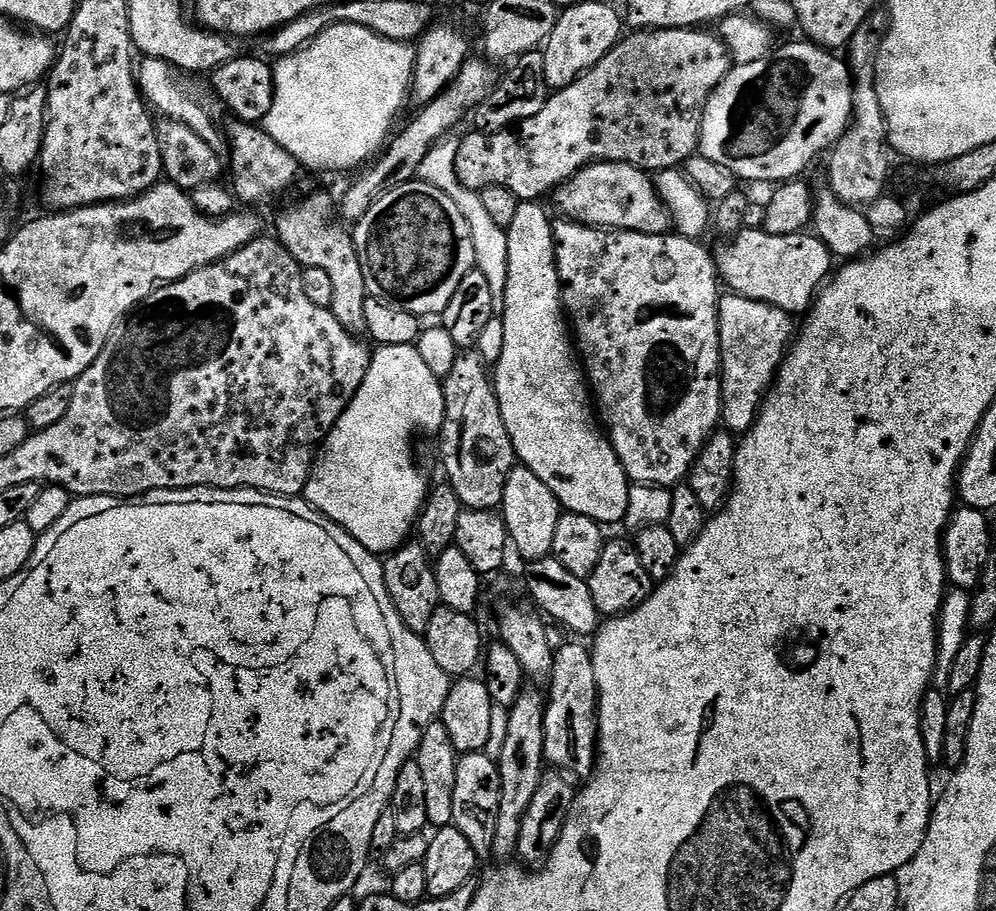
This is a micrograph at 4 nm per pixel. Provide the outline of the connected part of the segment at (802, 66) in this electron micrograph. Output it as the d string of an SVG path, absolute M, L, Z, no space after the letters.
M803 42L804 44L788 44L785 48L777 47L771 54L764 56L760 61L750 62L749 65L737 64L729 72L727 78L721 82L708 99L708 105L704 107L704 117L700 127L699 155L710 158L710 162L716 162L726 170L732 172L737 181L744 180L778 180L776 182L795 181L803 177L803 172L819 158L823 157L844 136L844 131L852 123L852 78L850 69L839 55L825 50L818 44Z

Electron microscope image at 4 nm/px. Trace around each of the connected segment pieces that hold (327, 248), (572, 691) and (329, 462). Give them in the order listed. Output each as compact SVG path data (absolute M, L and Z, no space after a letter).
M316 192L297 204L292 204L276 220L275 239L279 240L284 248L295 260L300 263L301 269L313 268L326 270L332 287L331 310L334 318L342 322L342 326L350 333L366 333L366 278L362 278L362 262L356 253L356 242L351 231L343 228L345 225L332 224L334 216L334 200L324 192Z
M584 642L559 645L554 658L552 678L546 685L546 703L544 705L544 729L546 746L544 758L553 769L569 777L587 778L592 775L598 755L598 697L594 662L589 645Z
M415 344L410 346L386 346L385 348L377 347L372 352L372 361L366 370L366 378L362 378L362 386L358 386L358 394L354 394L350 406L346 406L342 418L338 418L338 422L330 430L330 434L324 439L320 451L316 454L316 463L312 465L312 473L309 474L302 493L303 499L308 501L308 504L315 512L321 512L327 520L333 520L338 527L349 532L367 552L373 554L381 554L380 552L391 554L395 552L411 537L408 536L411 532L413 535L414 525L419 521L420 512L423 511L425 501L430 493L430 483L428 484L427 478L420 473L420 468L416 465L416 456L412 453L412 439L419 432L439 433L440 427L444 424L445 414L446 402L444 401L444 386L441 377L436 376L434 370L430 370L430 366L426 366L426 361L422 359L422 354L416 349Z

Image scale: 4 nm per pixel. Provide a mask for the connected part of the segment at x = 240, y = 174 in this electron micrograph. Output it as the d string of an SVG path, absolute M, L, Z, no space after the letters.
M243 122L233 123L232 128L232 181L231 187L237 197L248 204L260 204L279 192L284 192L296 180L296 175L302 172L300 163L270 134L264 131L263 127L245 124Z

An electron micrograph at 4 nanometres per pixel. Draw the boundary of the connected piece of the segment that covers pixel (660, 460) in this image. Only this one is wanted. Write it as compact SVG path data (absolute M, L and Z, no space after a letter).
M561 219L553 227L556 243L556 265L560 279L560 297L564 303L564 314L574 337L574 347L582 361L586 379L598 409L598 420L612 443L613 450L622 462L629 481L637 484L656 485L671 489L681 483L692 470L702 446L712 433L717 431L720 418L720 339L718 338L718 306L722 295L722 284L718 279L713 253L703 248L700 240L688 240L679 234L651 236L641 232L617 232L607 228L591 228Z

